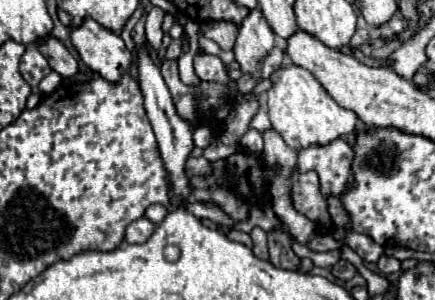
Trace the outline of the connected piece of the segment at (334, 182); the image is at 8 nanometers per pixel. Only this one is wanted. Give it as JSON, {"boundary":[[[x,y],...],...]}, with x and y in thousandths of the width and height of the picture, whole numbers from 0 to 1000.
{"boundary":[[[768,467],[754,493],[703,493],[685,513],[685,567],[722,567],[736,593],[736,640],[745,660],[782,660],[809,627],[814,493],[791,467]]]}

